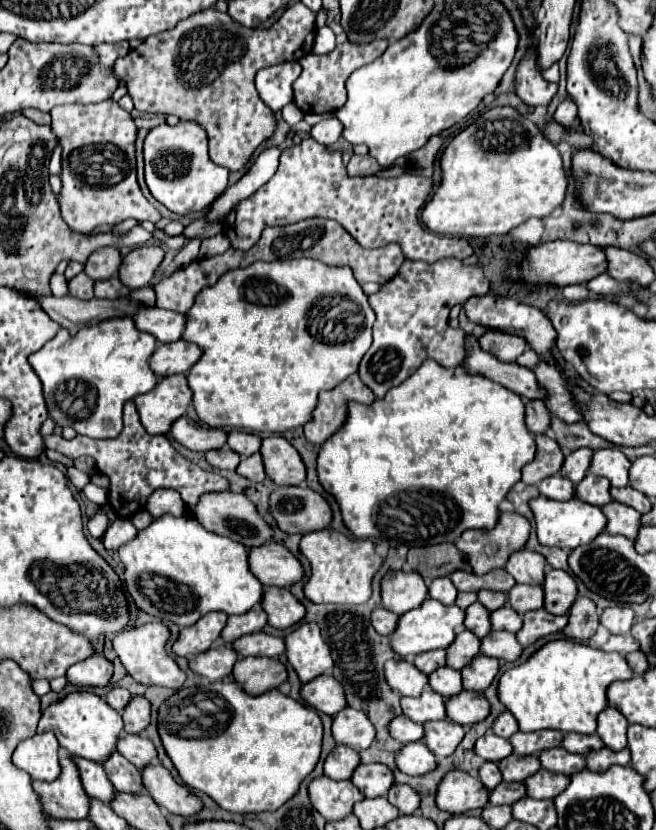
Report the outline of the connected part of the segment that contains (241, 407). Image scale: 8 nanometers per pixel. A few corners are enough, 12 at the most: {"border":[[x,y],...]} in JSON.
{"border":[[256,261],[182,339],[208,427],[284,433],[358,371],[350,267]]}

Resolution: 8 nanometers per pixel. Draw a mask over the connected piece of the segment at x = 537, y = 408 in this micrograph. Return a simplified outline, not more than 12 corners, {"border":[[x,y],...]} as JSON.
{"border":[[526,401],[526,427],[544,433],[550,413],[542,401]]}

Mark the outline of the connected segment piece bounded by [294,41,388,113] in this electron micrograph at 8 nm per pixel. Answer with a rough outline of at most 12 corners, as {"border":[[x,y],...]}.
{"border":[[388,41],[340,43],[300,59],[294,103],[332,113],[346,103],[346,79],[378,59]]}

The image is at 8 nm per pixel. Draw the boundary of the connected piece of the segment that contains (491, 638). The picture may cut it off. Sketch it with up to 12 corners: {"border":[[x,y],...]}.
{"border":[[492,631],[482,639],[482,655],[514,661],[522,645],[514,633]]}

